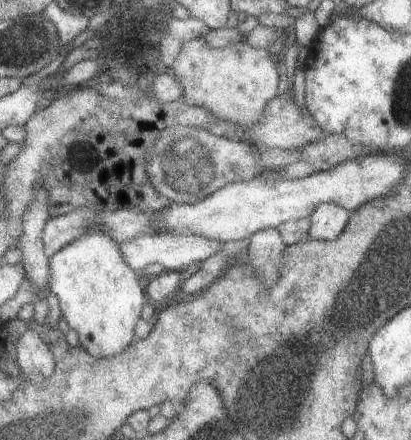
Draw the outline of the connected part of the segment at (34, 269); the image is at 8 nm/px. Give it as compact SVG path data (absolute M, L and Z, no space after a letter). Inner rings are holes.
M39 185L35 187L33 193L33 201L27 205L23 219L21 219L21 235L17 241L16 247L21 251L21 267L25 273L25 279L31 283L31 287L35 291L47 287L47 257L43 253L43 247L40 241L41 230L48 220L47 209L47 193L45 189Z

